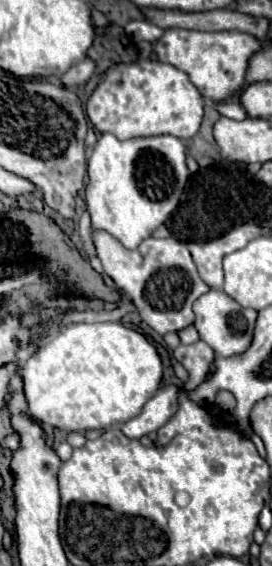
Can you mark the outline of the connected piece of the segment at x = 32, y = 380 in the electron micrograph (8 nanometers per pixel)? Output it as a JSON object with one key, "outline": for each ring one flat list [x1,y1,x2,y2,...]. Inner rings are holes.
{"outline":[[121,322,71,324,47,338,23,366,29,412,45,426,65,432,109,428,135,418,163,380,155,346]]}

